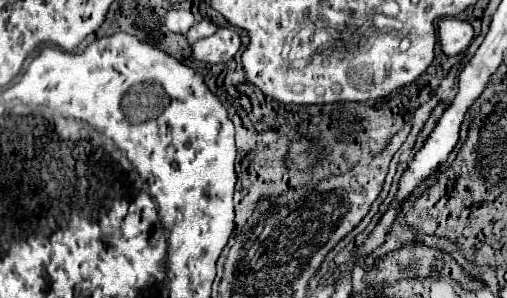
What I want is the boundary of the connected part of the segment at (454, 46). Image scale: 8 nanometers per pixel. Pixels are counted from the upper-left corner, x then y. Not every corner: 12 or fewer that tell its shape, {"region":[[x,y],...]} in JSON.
{"region":[[442,18],[438,42],[446,56],[466,50],[474,30],[466,20]]}

